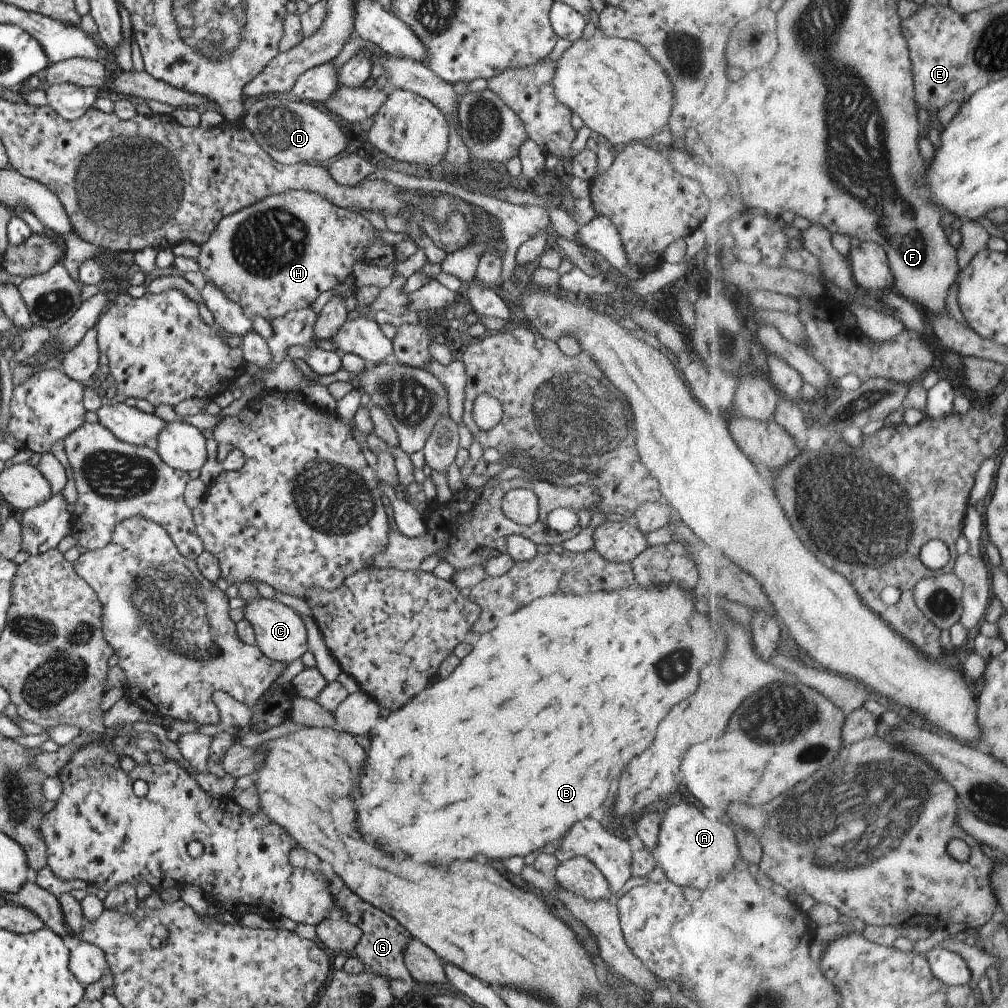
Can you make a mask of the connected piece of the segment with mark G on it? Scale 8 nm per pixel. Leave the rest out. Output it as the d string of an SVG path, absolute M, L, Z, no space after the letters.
M345 885L341 886L335 898L338 909L336 917L346 920L349 924L357 925L361 930L361 938L355 945L353 955L361 961L364 970L384 976L389 982L393 998L400 1000L403 996L407 996L407 992L414 984L414 980L403 964L403 951L412 939L410 934L396 920L368 902L362 901Z

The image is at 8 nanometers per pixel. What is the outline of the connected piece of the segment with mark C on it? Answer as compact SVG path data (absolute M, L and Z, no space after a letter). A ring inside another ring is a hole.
M263 597L259 600L245 601L242 609L243 619L247 620L253 629L255 645L266 657L269 657L269 660L288 665L303 656L307 650L307 637L304 624L294 610L273 599Z

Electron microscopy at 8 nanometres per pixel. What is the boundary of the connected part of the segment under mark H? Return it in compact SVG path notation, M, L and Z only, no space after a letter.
M289 190L281 194L265 197L263 200L246 206L237 212L221 217L221 220L217 221L217 226L215 226L211 234L209 234L209 238L203 244L199 245L200 249L196 261L199 265L199 271L201 271L201 274L205 277L206 282L213 284L215 288L221 291L223 296L226 296L231 302L235 302L247 318L252 318L257 315L270 323L271 320L277 320L277 318L285 316L287 312L293 312L293 310L299 310L300 308L310 308L311 302L313 302L319 294L327 290L332 290L340 283L343 283L345 278L352 274L352 265L356 261L362 260L362 262L367 262L368 259L365 258L365 248L369 248L369 244L373 244L373 242L385 244L378 236L377 230L371 226L367 219L357 214L357 212L351 212L347 208L335 206L335 204L331 204L329 200L325 200L317 193L307 190Z

